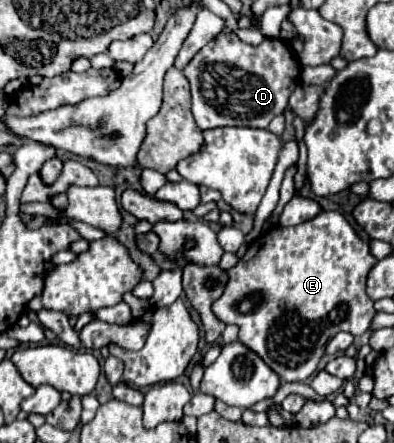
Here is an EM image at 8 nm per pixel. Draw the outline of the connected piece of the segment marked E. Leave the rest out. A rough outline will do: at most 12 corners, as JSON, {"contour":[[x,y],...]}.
{"contour":[[338,211],[274,225],[212,305],[286,381],[368,331],[378,259]]}

